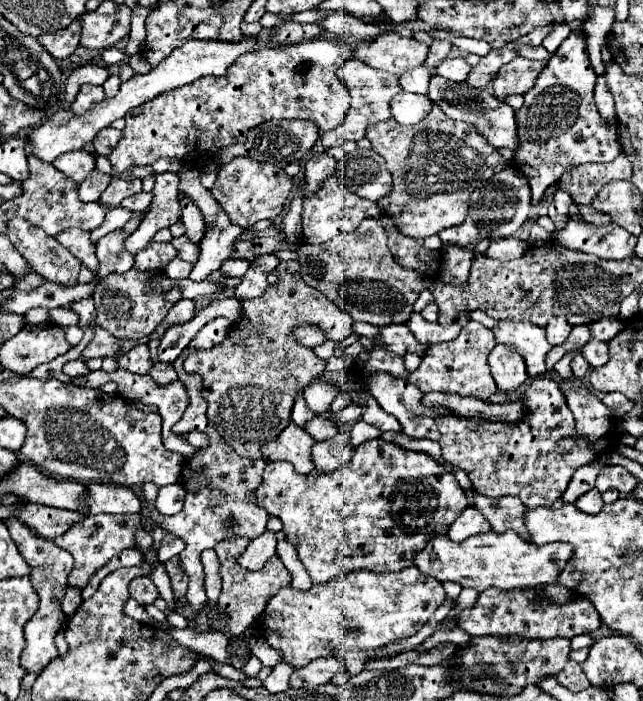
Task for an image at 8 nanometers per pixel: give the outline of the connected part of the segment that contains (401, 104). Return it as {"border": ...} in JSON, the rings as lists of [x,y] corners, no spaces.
{"border":[[[400,92],[396,98],[392,98],[392,118],[404,126],[418,124],[424,120],[432,108],[432,100],[424,94],[410,94],[410,92]]]}

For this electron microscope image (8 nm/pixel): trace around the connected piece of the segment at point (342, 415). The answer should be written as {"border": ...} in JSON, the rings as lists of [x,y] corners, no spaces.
{"border":[[[351,403],[342,411],[335,413],[335,421],[341,421],[343,423],[352,423],[361,419],[362,408],[357,404]]]}

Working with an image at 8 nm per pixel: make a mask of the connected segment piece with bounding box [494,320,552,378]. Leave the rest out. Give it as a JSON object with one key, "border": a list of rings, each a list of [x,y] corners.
{"border":[[[504,320],[494,328],[494,338],[500,344],[512,344],[524,356],[528,374],[532,378],[548,372],[546,354],[552,348],[546,340],[546,330],[532,322],[510,322]]]}

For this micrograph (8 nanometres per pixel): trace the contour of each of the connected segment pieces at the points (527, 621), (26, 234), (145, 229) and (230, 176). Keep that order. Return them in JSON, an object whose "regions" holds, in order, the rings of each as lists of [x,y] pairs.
{"regions":[[[[486,590],[480,594],[472,610],[464,610],[460,628],[470,636],[522,636],[522,638],[574,638],[600,628],[600,616],[594,604],[586,598],[568,602],[568,606],[544,606],[544,610],[532,610],[524,594],[512,594],[502,590]]],[[[12,218],[8,222],[8,238],[14,244],[14,248],[24,256],[26,264],[38,272],[40,276],[44,276],[50,282],[62,284],[62,286],[74,286],[78,282],[78,272],[82,268],[80,260],[76,256],[72,256],[64,246],[60,246],[50,234],[46,234],[42,228],[32,226],[28,220],[24,218]]],[[[162,172],[156,176],[154,200],[150,204],[150,214],[144,218],[140,228],[132,232],[132,238],[126,240],[126,248],[132,255],[138,254],[160,228],[168,228],[180,220],[178,204],[178,174]]],[[[234,158],[218,168],[218,178],[210,192],[214,200],[224,208],[232,224],[240,228],[250,228],[258,220],[276,218],[284,210],[292,190],[294,180],[284,172],[284,168],[266,162],[256,162],[254,158]]]]}

